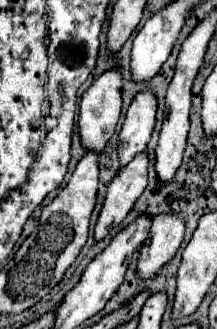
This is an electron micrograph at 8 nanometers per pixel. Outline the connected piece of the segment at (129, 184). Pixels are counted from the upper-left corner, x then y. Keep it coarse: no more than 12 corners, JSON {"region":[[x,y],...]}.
{"region":[[140,152],[108,184],[94,232],[108,236],[146,188],[148,154]]}

